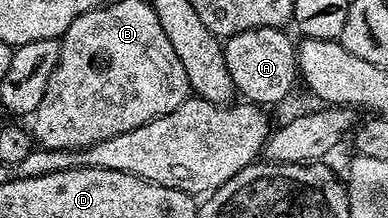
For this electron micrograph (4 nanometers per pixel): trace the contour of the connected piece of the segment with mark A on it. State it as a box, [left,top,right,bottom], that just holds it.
[224,27,298,107]

